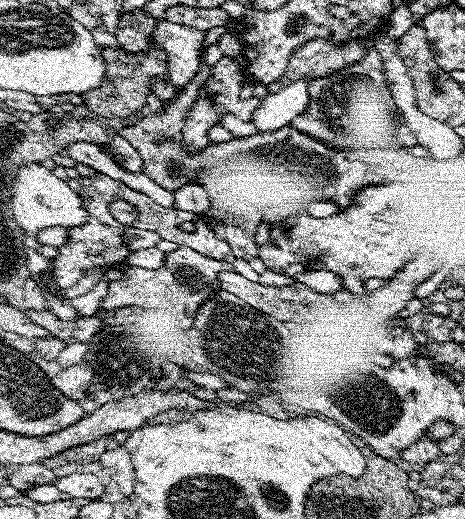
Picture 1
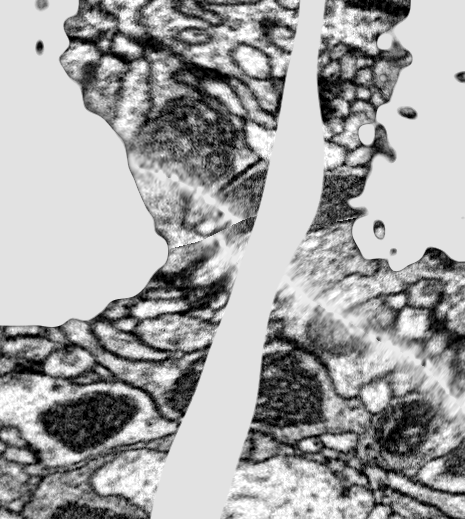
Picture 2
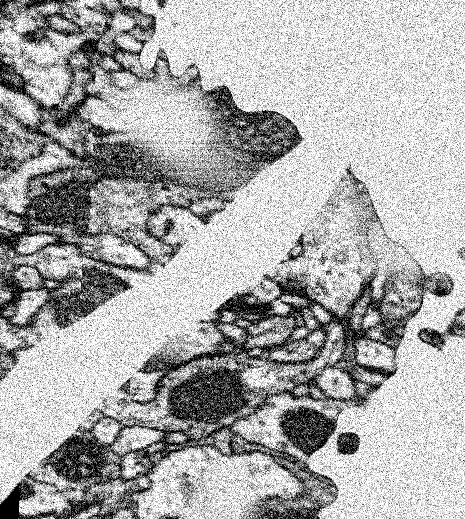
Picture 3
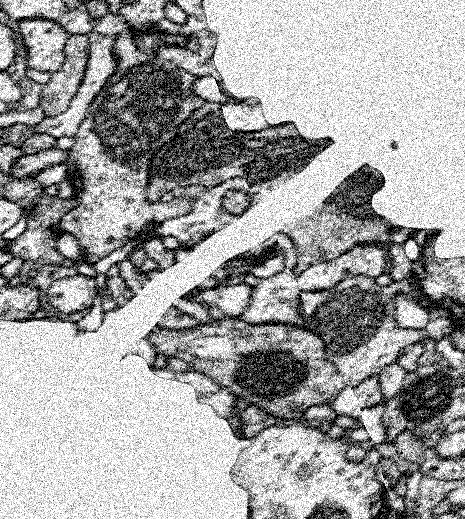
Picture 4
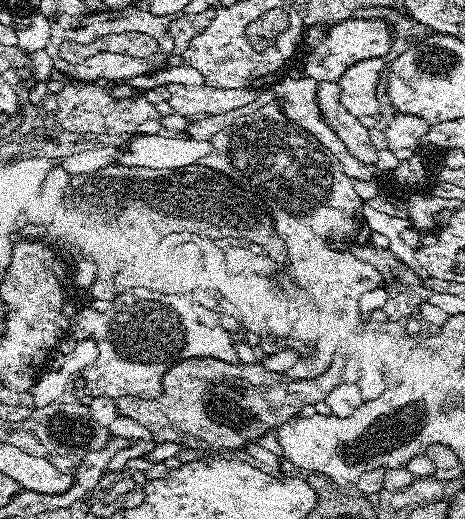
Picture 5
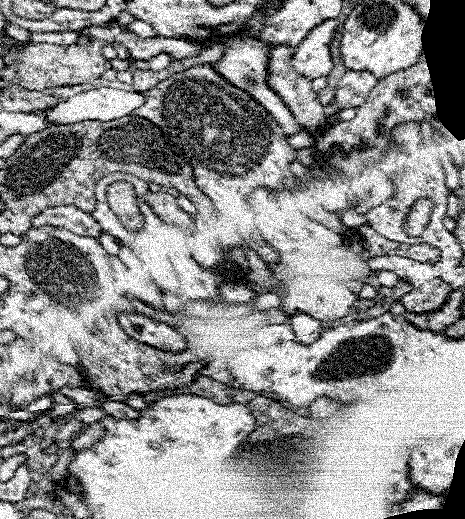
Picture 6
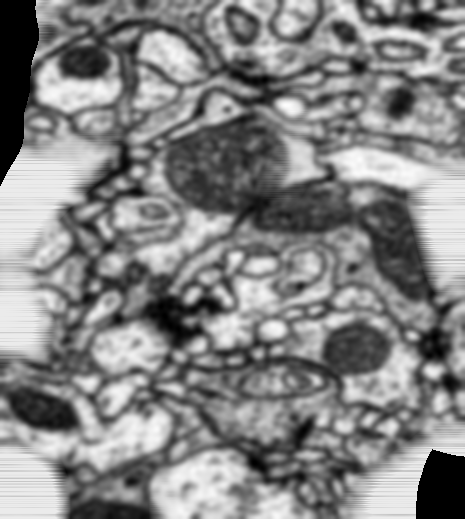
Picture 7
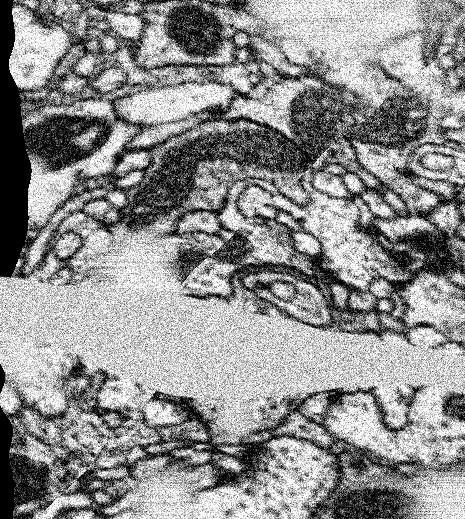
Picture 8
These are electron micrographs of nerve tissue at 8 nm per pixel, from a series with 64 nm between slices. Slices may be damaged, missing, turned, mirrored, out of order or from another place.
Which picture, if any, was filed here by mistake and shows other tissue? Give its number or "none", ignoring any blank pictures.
none

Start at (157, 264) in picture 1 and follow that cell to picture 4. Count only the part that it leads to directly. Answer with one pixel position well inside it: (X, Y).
(409, 316)

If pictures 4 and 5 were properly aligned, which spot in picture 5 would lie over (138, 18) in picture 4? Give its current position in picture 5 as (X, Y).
(267, 74)

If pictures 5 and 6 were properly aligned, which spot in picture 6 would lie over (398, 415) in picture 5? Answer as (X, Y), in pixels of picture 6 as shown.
(363, 347)

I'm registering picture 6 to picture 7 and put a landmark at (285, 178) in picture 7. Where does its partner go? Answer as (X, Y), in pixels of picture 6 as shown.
(155, 117)

